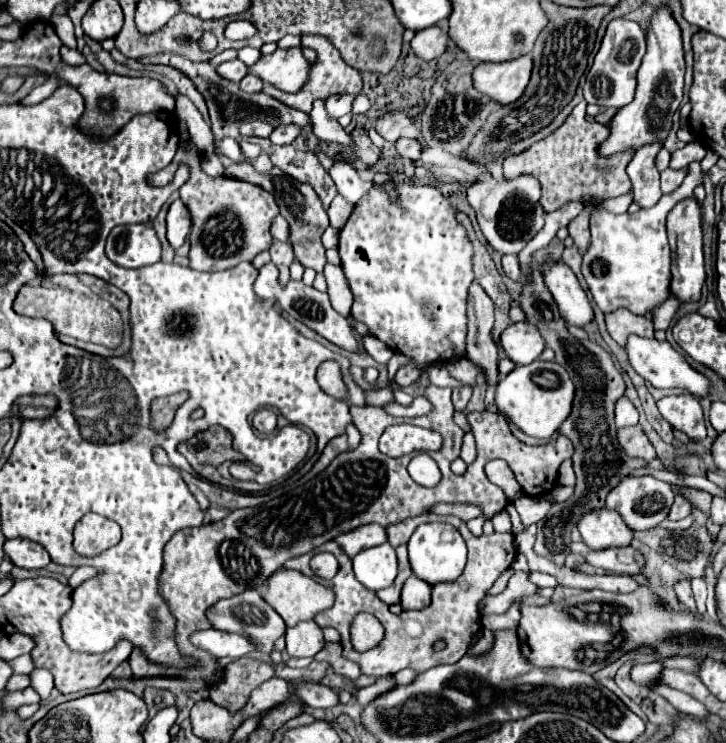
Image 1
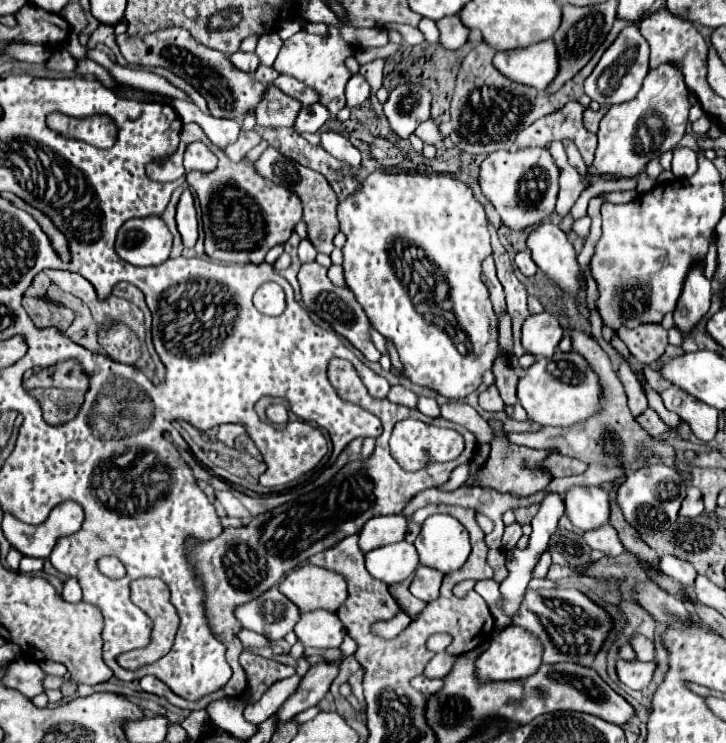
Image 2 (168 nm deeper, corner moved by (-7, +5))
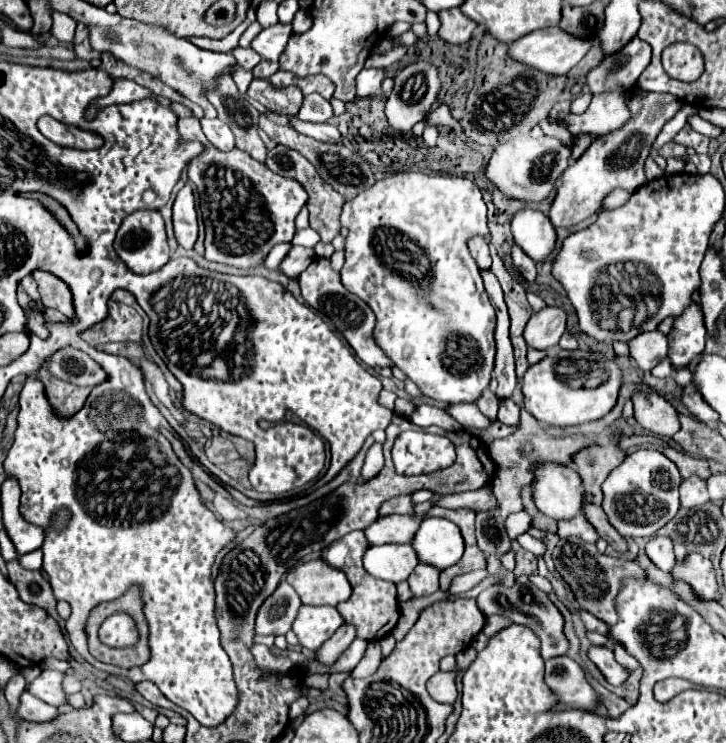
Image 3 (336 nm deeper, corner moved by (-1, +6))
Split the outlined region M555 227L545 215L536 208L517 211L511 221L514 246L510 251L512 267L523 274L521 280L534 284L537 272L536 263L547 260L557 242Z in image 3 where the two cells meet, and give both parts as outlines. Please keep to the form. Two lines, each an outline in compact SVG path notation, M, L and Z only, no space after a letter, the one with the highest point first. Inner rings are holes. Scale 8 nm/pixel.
M534 207L517 211L511 221L514 245L536 263L544 262L553 254L557 242L555 229L548 215Z
M514 245L512 251L510 251L510 259L512 259L513 270L516 272L517 268L523 274L523 278L520 276L521 280L534 284L537 276L536 262L531 260L517 245Z

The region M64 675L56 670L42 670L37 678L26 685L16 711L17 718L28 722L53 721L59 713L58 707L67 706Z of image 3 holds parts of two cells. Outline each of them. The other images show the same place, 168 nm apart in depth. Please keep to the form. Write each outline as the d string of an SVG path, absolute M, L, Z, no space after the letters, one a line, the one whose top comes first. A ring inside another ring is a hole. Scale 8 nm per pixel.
M45 669L32 682L26 685L26 691L36 698L44 700L50 706L67 706L67 695L64 693L64 673Z
M24 691L20 698L19 707L17 709L17 718L22 718L28 722L48 722L53 721L59 711L58 707L50 706L44 700L36 698L29 691Z

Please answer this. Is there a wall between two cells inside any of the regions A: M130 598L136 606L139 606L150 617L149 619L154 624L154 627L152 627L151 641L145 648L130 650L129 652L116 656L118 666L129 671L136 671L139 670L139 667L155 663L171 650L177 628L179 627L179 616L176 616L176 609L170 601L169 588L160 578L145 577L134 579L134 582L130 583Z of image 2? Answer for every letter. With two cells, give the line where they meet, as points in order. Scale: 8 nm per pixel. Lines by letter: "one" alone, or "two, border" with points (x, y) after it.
A: one

